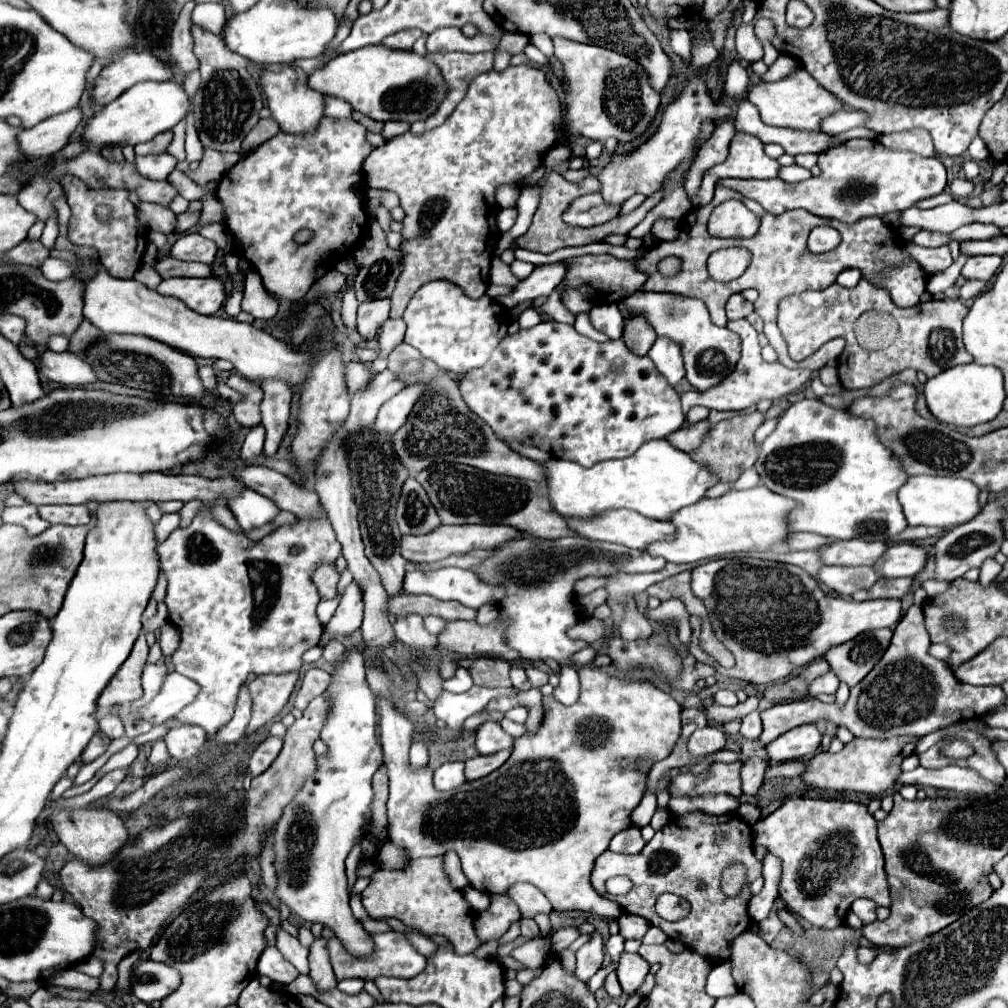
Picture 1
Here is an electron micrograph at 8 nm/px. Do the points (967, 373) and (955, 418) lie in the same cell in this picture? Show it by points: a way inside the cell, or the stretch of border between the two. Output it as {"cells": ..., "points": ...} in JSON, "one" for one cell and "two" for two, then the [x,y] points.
{"cells":"one","points":[[965,396]]}

